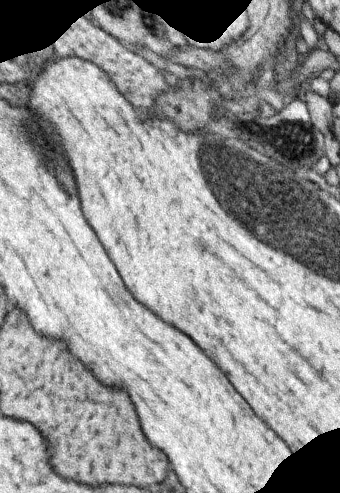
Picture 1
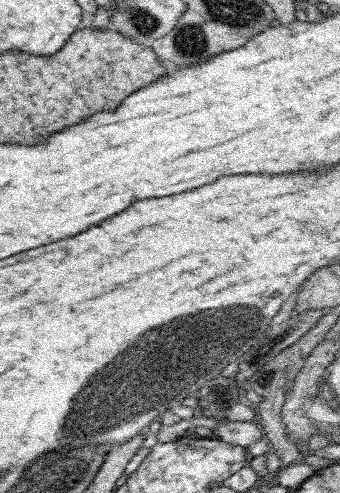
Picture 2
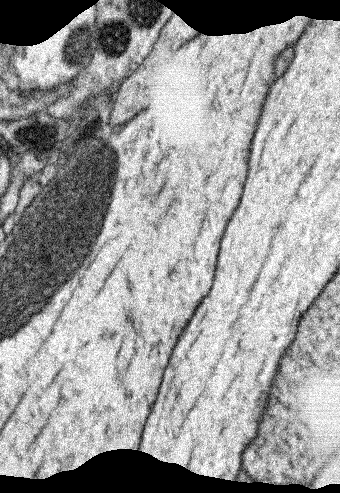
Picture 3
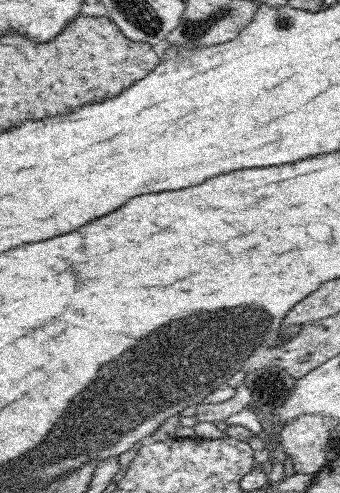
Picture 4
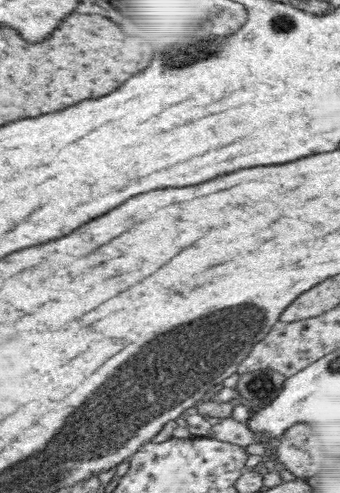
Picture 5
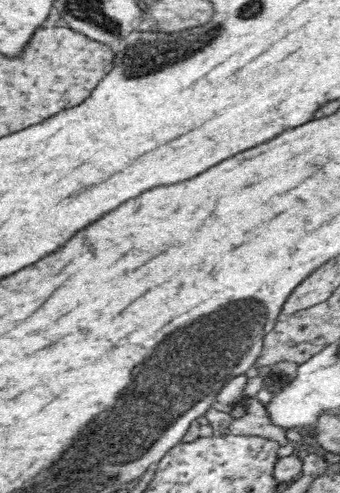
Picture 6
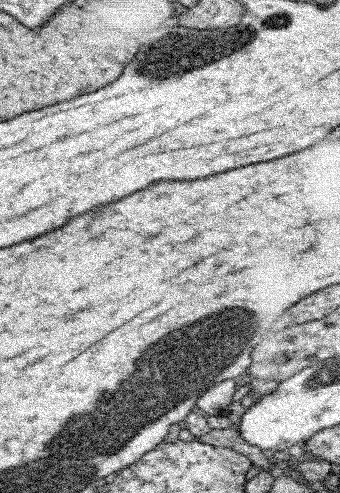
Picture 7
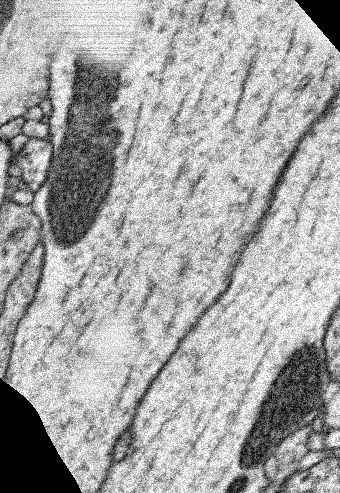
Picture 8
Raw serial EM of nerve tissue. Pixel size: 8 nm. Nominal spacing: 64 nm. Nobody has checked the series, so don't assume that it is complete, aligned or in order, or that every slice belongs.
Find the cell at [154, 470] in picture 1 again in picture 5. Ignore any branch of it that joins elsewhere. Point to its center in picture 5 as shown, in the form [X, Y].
[2, 79]

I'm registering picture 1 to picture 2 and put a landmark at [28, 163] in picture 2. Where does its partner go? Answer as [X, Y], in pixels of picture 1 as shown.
[147, 407]

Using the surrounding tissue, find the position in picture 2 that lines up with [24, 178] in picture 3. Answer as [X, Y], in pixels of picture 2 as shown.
[226, 398]

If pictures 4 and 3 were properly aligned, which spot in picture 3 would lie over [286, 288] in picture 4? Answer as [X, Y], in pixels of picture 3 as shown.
[138, 134]

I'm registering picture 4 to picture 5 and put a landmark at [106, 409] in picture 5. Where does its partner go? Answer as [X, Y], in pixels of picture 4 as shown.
[102, 408]

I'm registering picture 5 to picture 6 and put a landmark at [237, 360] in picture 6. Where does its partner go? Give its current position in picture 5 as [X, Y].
[224, 367]

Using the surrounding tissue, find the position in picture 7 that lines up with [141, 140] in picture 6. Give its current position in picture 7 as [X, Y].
[158, 135]

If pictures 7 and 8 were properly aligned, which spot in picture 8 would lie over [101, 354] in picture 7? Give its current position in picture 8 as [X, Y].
[153, 120]

